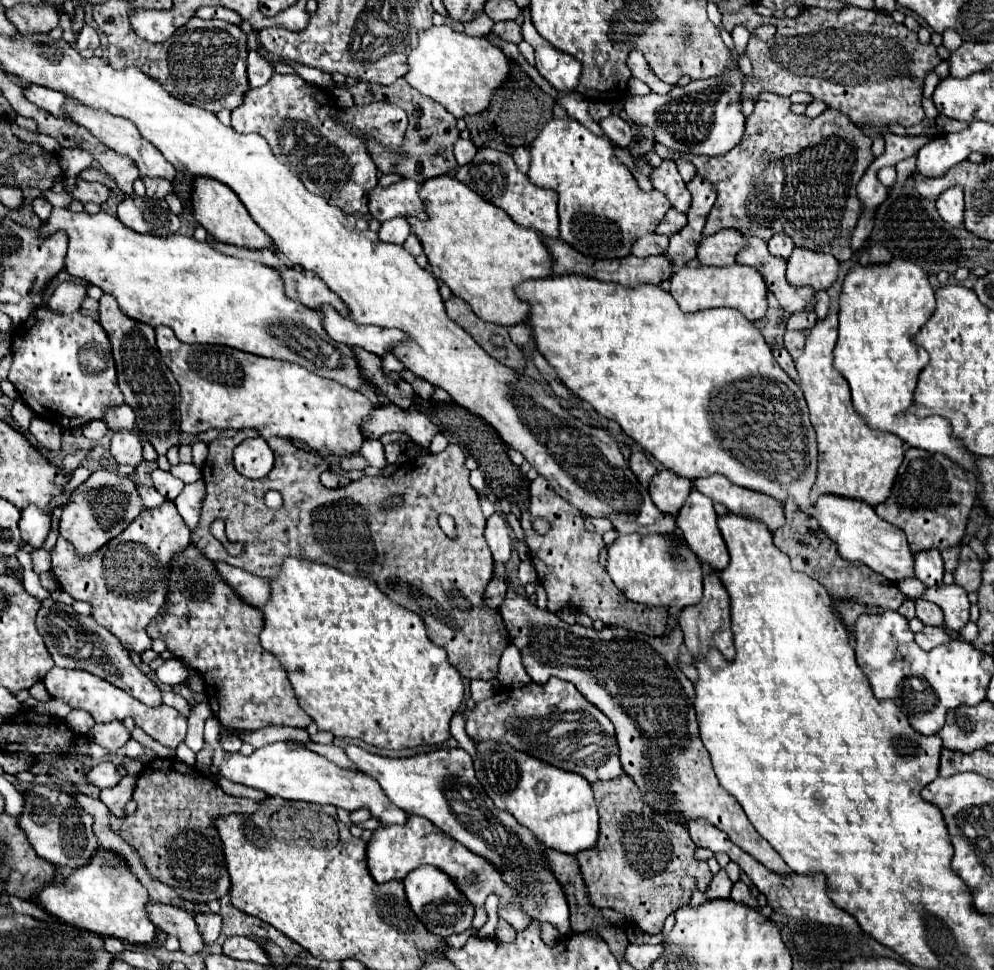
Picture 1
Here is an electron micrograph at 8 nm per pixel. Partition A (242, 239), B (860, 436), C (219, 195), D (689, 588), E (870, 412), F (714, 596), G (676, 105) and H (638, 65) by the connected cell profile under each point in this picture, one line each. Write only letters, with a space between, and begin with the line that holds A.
A C
B
D
E
F
G
H

